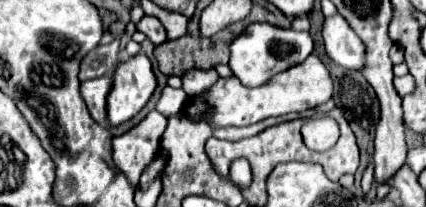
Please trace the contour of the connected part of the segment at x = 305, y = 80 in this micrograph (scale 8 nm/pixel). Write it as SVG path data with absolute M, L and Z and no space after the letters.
M308 56L308 60L288 68L288 72L280 72L278 76L272 76L268 84L246 88L236 80L236 76L230 78L218 78L218 82L208 88L208 92L202 92L200 96L190 96L182 114L194 122L208 116L208 124L212 128L228 128L228 126L250 126L254 122L266 120L266 118L278 118L292 112L304 112L310 108L316 108L332 98L332 78L326 70L326 66L320 62L318 56Z

